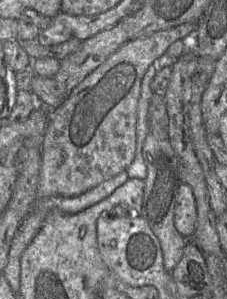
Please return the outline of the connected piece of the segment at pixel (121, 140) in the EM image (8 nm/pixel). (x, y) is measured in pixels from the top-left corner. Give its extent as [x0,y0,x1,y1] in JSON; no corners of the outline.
[37,23,197,199]

